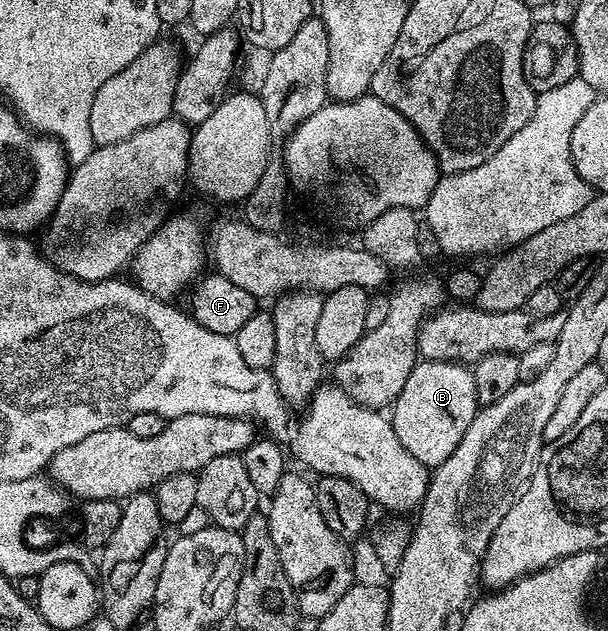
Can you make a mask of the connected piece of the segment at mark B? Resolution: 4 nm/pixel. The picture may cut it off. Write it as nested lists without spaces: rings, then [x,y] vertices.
[[[421,359],[410,370],[402,394],[398,394],[396,403],[391,405],[390,419],[398,442],[418,458],[429,470],[436,469],[454,454],[462,434],[474,422],[478,411],[476,387],[472,368],[462,364],[451,364],[441,360]]]

